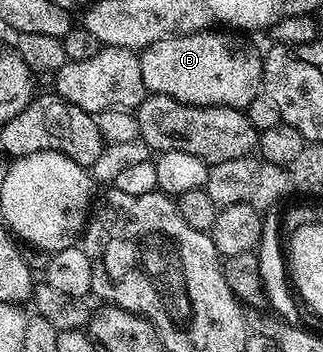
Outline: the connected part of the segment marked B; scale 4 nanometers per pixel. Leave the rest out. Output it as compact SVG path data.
M223 31L191 32L189 36L171 36L165 40L154 42L139 53L142 66L142 82L149 93L157 92L163 96L174 98L183 104L194 106L222 106L223 108L247 109L254 98L261 95L264 82L264 62L261 53L231 40Z

